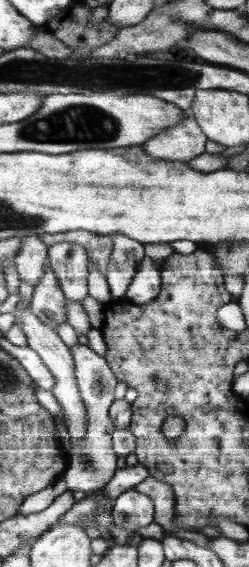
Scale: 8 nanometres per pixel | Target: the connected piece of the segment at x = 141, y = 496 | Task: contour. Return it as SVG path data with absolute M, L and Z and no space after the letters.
M127 488L112 507L114 525L137 533L155 520L155 505L151 498L135 488Z

